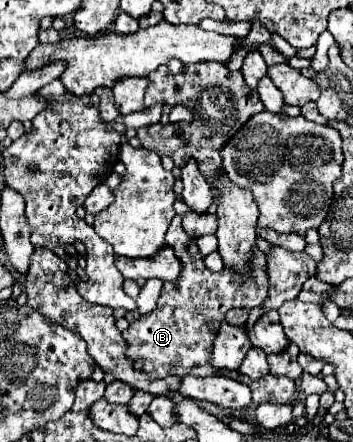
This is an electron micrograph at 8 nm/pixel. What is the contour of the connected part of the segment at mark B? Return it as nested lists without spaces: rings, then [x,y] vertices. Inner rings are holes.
[[[176,214],[171,221],[171,227],[167,231],[167,245],[171,245],[177,255],[183,259],[183,279],[179,279],[179,283],[165,283],[163,285],[163,291],[161,291],[161,297],[159,297],[159,303],[157,303],[157,309],[147,313],[147,315],[141,315],[139,321],[131,323],[131,327],[123,333],[125,341],[127,341],[127,356],[129,359],[145,359],[145,365],[143,369],[155,377],[167,377],[169,373],[173,375],[199,375],[199,377],[205,377],[205,375],[227,375],[235,381],[241,381],[245,385],[251,387],[251,393],[253,393],[253,403],[285,403],[285,405],[291,405],[299,399],[297,395],[297,387],[295,387],[295,381],[287,379],[287,377],[273,377],[273,375],[265,375],[263,379],[249,379],[247,375],[241,375],[239,371],[227,371],[227,369],[215,369],[211,367],[207,355],[211,353],[211,343],[215,339],[215,333],[219,331],[219,321],[223,321],[225,313],[233,307],[259,307],[259,303],[263,303],[263,299],[267,297],[267,291],[269,291],[269,275],[267,275],[267,267],[265,267],[265,253],[257,251],[255,253],[255,283],[251,283],[251,279],[243,279],[239,275],[231,275],[229,269],[223,269],[219,273],[215,271],[209,271],[205,265],[203,265],[203,255],[199,251],[199,245],[197,245],[197,237],[185,233],[183,229],[183,217]]]

